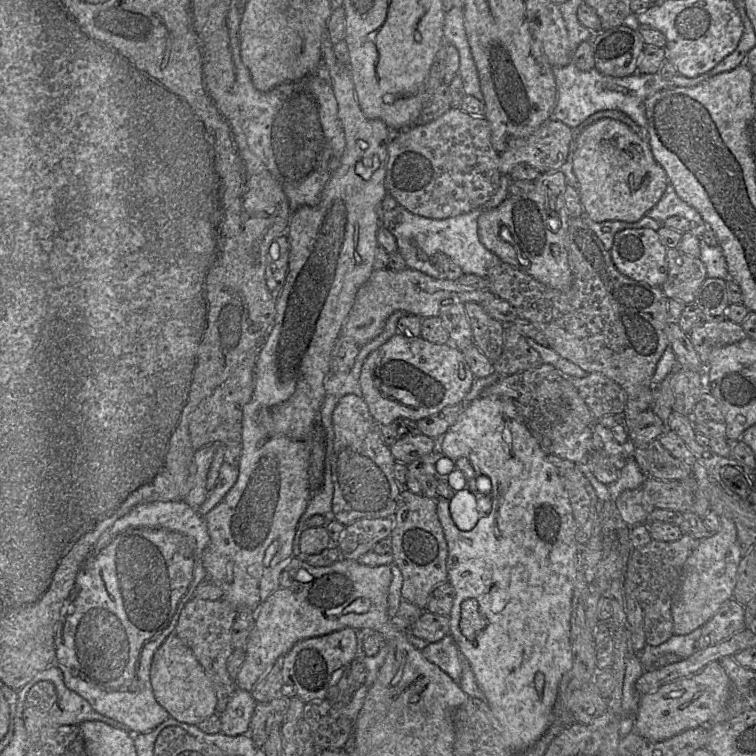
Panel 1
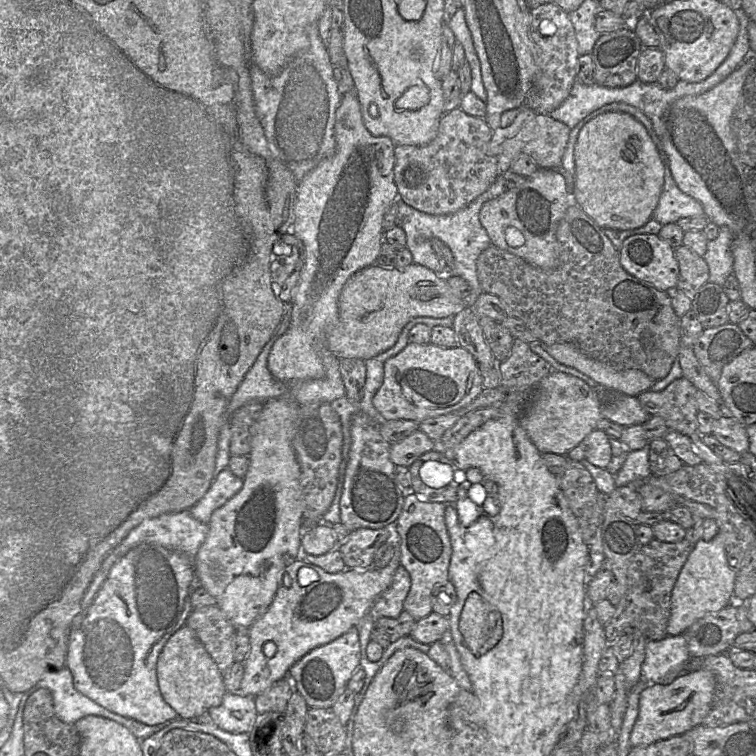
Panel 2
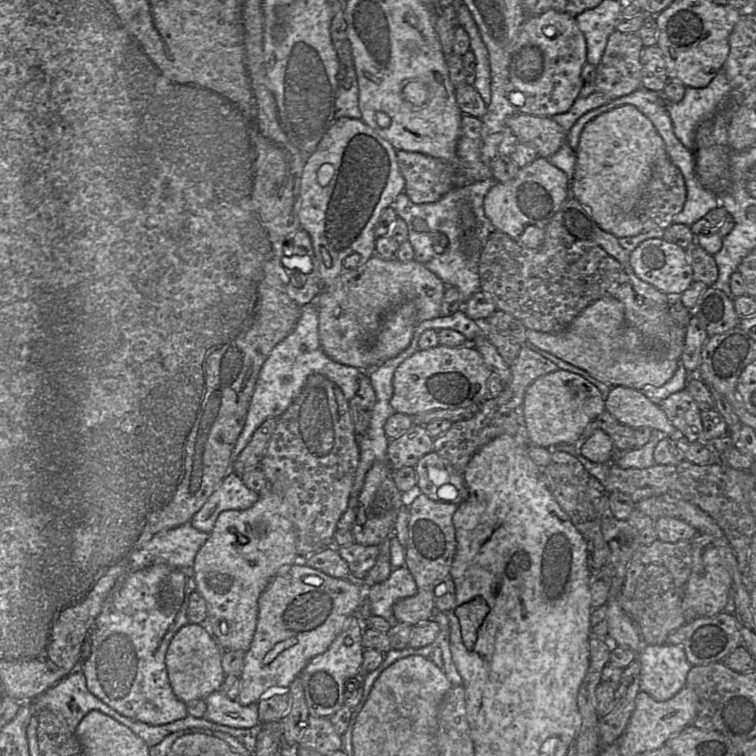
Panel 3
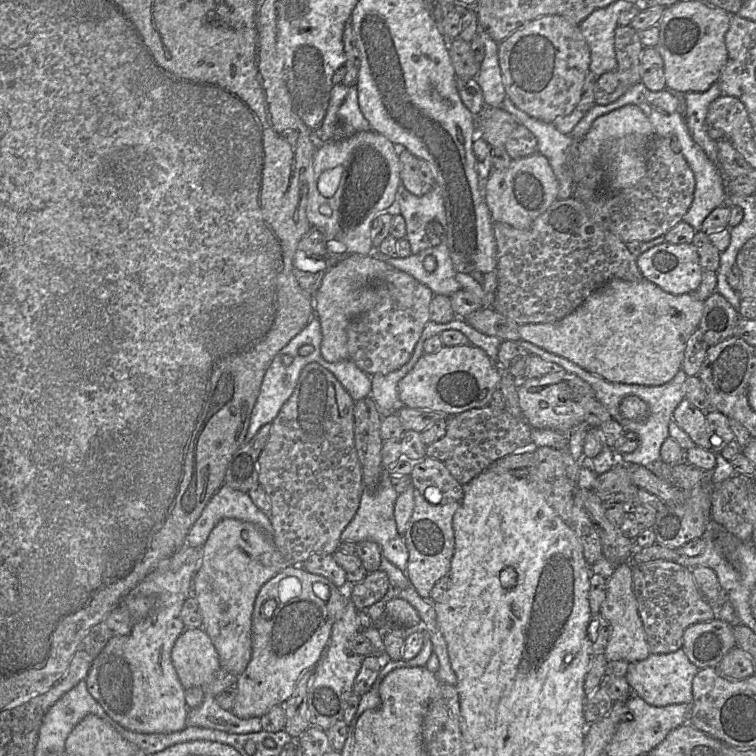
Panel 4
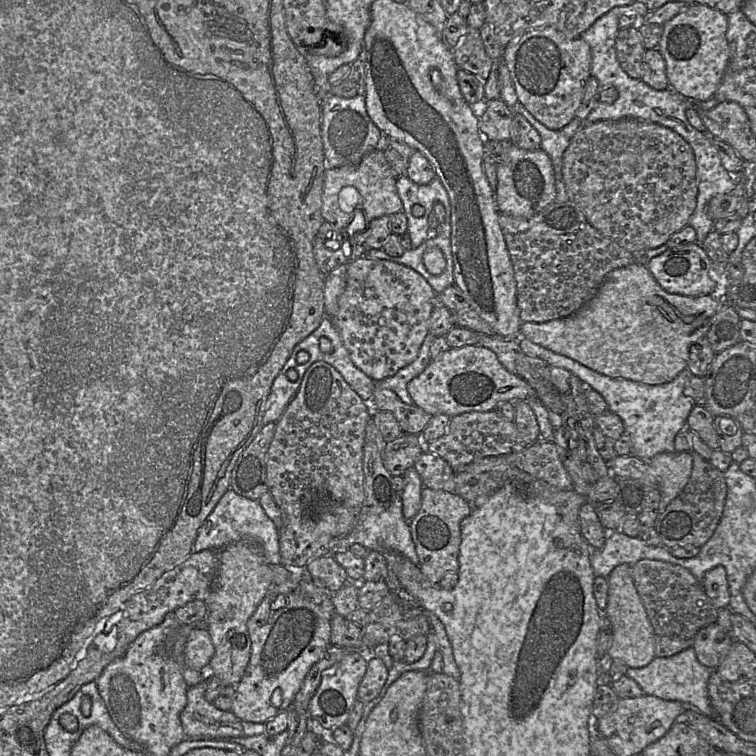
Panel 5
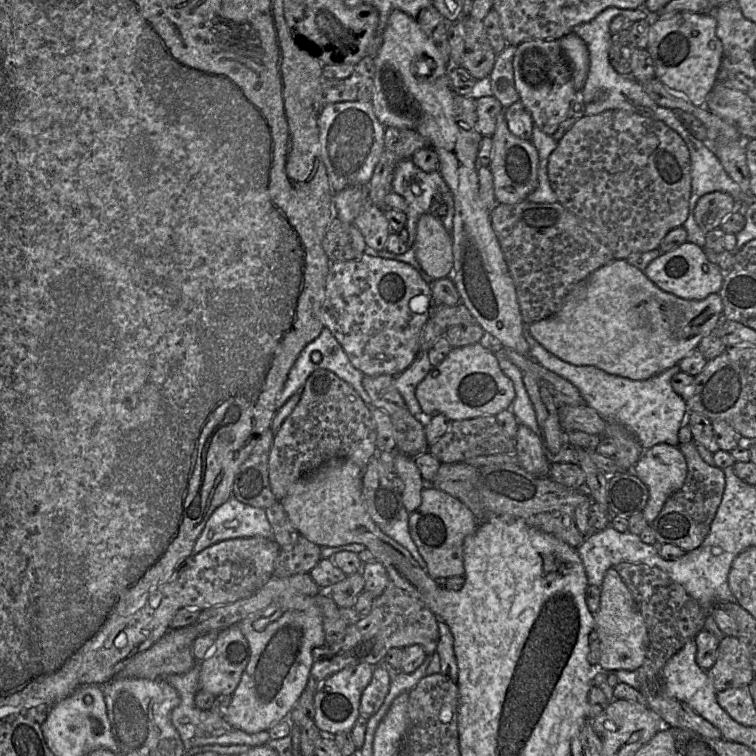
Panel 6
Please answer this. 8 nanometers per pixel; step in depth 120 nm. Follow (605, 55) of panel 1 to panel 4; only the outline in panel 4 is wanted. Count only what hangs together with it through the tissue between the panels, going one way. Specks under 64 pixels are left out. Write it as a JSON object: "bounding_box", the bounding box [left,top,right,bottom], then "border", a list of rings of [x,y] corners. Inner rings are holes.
{"bounding_box":[595,26,644,105],"border":[[[618,26],[614,48],[617,66],[600,75],[595,86],[595,104],[607,105],[620,98],[641,81],[641,55],[644,50],[638,31],[631,26]]]}

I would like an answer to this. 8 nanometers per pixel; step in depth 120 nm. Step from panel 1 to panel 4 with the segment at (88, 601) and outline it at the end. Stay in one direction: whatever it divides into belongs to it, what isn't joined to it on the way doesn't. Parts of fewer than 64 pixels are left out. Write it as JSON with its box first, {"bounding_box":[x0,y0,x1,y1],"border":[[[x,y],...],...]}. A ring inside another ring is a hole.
{"bounding_box":[85,545,202,733],"border":[[[184,545],[162,561],[126,597],[153,597],[155,605],[148,616],[137,622],[127,635],[112,637],[94,660],[85,679],[90,695],[106,714],[122,727],[138,733],[171,733],[186,728],[188,708],[183,688],[171,661],[172,648],[186,629],[180,618],[183,603],[192,594],[193,577],[202,558],[201,548]]]}

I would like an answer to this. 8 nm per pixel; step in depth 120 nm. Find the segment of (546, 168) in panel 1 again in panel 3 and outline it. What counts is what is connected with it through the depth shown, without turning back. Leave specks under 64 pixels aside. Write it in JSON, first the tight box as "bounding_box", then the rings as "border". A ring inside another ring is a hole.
{"bounding_box":[498,114,567,158],"border":[[[516,114],[506,120],[498,155],[509,156],[517,144],[523,143],[532,146],[539,157],[548,158],[566,142],[566,137],[567,132],[551,117]]]}

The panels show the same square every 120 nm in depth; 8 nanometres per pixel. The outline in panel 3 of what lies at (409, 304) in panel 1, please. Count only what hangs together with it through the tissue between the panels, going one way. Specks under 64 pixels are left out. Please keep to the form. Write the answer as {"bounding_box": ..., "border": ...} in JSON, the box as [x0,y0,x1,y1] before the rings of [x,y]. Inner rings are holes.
{"bounding_box":[314,253,446,371],"border":[[[354,253],[344,261],[344,271],[331,282],[326,282],[314,301],[318,311],[320,345],[334,361],[370,371],[379,365],[373,357],[370,342],[384,315],[402,301],[410,300],[418,309],[419,322],[437,318],[446,287],[437,275],[414,259],[407,262],[384,260],[374,254],[361,263],[360,256]]]}

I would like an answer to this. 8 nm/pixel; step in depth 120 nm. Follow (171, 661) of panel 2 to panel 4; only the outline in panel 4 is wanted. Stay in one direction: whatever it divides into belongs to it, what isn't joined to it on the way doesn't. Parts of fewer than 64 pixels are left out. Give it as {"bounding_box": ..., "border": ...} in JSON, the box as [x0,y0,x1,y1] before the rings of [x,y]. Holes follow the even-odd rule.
{"bounding_box":[171,628,221,689],"border":[[[186,628],[179,635],[171,661],[184,689],[205,688],[221,668],[219,655],[202,628]]]}

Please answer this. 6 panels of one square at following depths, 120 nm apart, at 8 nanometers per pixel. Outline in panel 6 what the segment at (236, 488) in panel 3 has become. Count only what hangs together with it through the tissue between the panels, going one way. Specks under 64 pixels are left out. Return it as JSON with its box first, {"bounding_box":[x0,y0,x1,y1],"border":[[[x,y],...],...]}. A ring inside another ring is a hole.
{"bounding_box":[193,494,273,553],"border":[[[232,494],[208,519],[196,540],[193,553],[199,553],[219,541],[253,536],[273,539],[265,509],[244,504]]]}

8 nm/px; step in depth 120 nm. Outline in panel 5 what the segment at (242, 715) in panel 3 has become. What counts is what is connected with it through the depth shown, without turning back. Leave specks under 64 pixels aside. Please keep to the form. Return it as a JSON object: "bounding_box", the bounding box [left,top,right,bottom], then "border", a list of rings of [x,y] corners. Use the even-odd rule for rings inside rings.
{"bounding_box":[180,680,265,740],"border":[[[204,680],[187,688],[187,703],[180,713],[180,722],[186,739],[226,740],[265,733],[264,723],[242,721],[230,710],[217,709],[205,699]]]}

